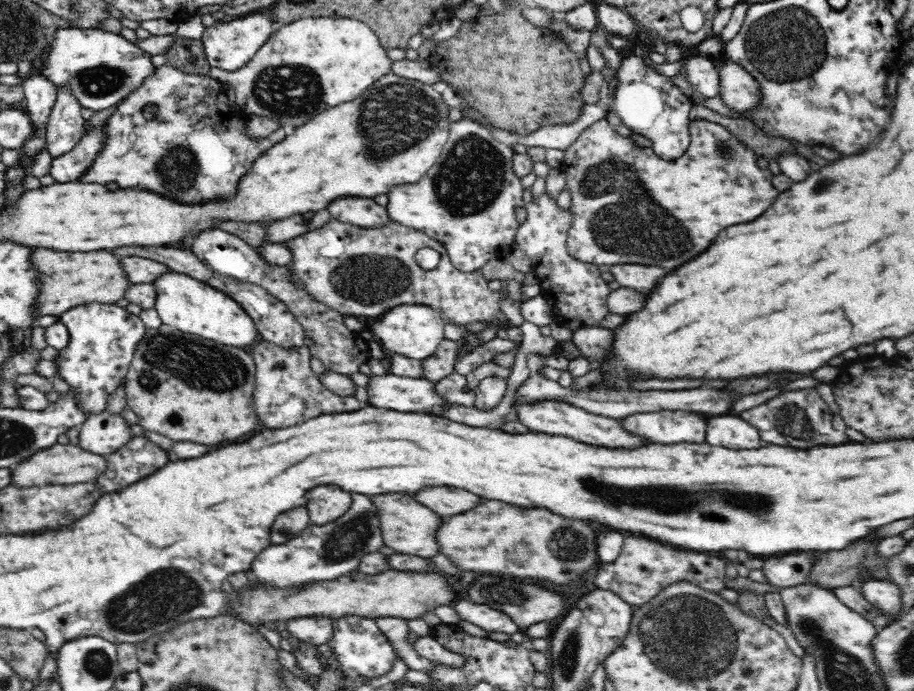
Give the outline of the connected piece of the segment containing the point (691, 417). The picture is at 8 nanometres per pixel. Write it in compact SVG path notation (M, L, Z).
M661 410L636 413L620 419L628 433L646 439L647 443L701 443L706 434L706 422L700 413L682 410Z

